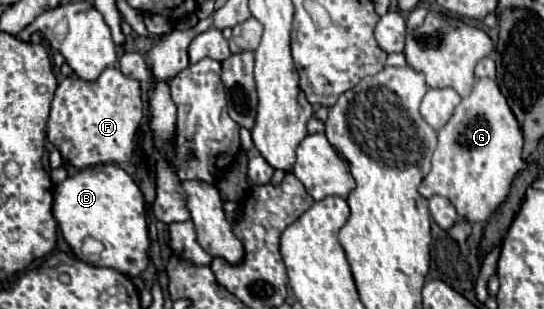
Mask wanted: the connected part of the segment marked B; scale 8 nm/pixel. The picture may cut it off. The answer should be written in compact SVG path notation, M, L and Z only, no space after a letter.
M93 165L81 169L75 175L69 175L63 183L57 185L53 215L59 223L63 239L79 259L83 259L83 239L95 237L105 245L99 267L111 267L127 277L135 277L149 263L149 235L143 201L145 199L141 189L119 165Z

